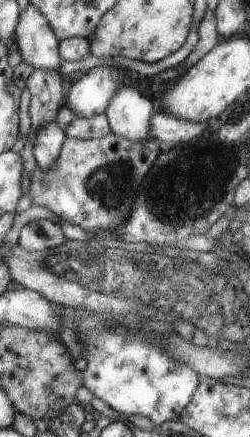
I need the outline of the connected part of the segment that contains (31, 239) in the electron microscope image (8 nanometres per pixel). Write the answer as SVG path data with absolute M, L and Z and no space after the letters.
M47 219L33 220L21 230L19 243L25 250L43 252L49 248L59 248L67 242L63 227Z

